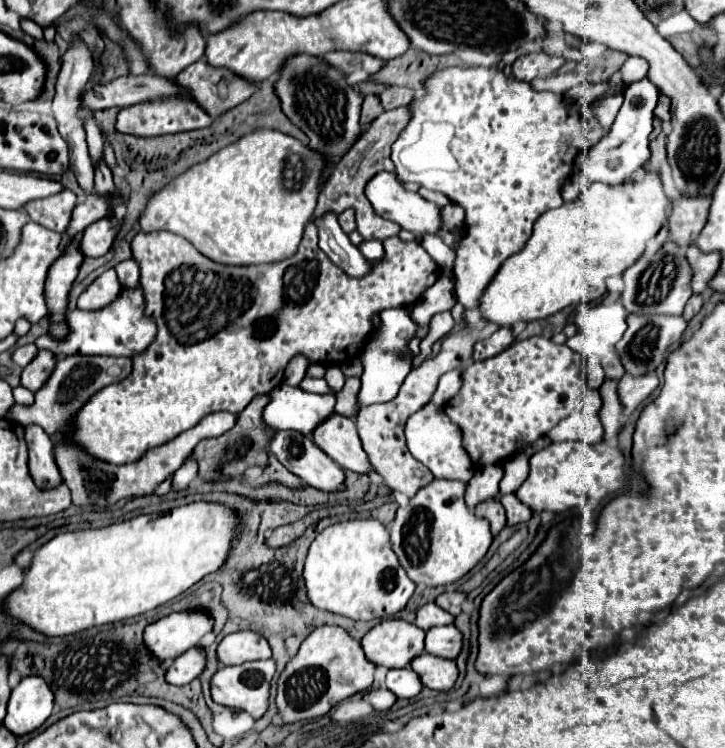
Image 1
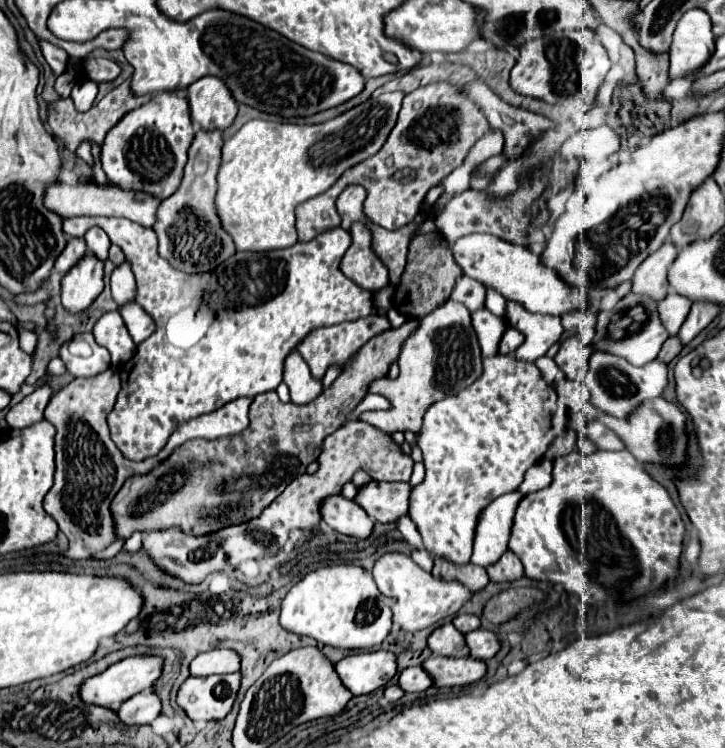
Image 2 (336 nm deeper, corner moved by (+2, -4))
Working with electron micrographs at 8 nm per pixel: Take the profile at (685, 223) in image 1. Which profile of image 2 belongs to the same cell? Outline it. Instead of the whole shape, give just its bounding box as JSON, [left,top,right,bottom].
[633,241,679,301]

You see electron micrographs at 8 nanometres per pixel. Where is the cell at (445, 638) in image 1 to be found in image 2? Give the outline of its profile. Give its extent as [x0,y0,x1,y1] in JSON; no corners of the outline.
[465,629,499,661]

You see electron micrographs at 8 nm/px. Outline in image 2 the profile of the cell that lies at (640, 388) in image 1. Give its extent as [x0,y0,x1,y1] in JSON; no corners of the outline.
[601,397,687,465]

